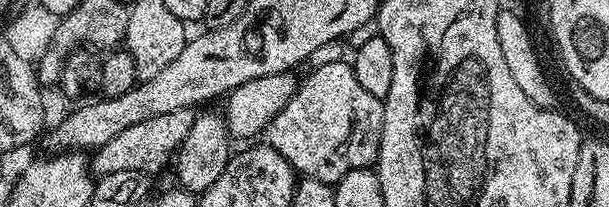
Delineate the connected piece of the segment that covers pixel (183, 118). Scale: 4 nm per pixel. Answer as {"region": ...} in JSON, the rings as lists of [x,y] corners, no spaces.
{"region":[[[188,109],[177,113],[161,113],[161,117],[149,117],[149,121],[140,121],[137,125],[129,125],[122,133],[117,133],[113,141],[98,148],[90,160],[89,166],[96,176],[109,173],[122,173],[125,169],[137,169],[148,173],[156,173],[163,163],[170,164],[180,145],[189,137],[189,129],[193,129],[197,118],[194,110]]]}

